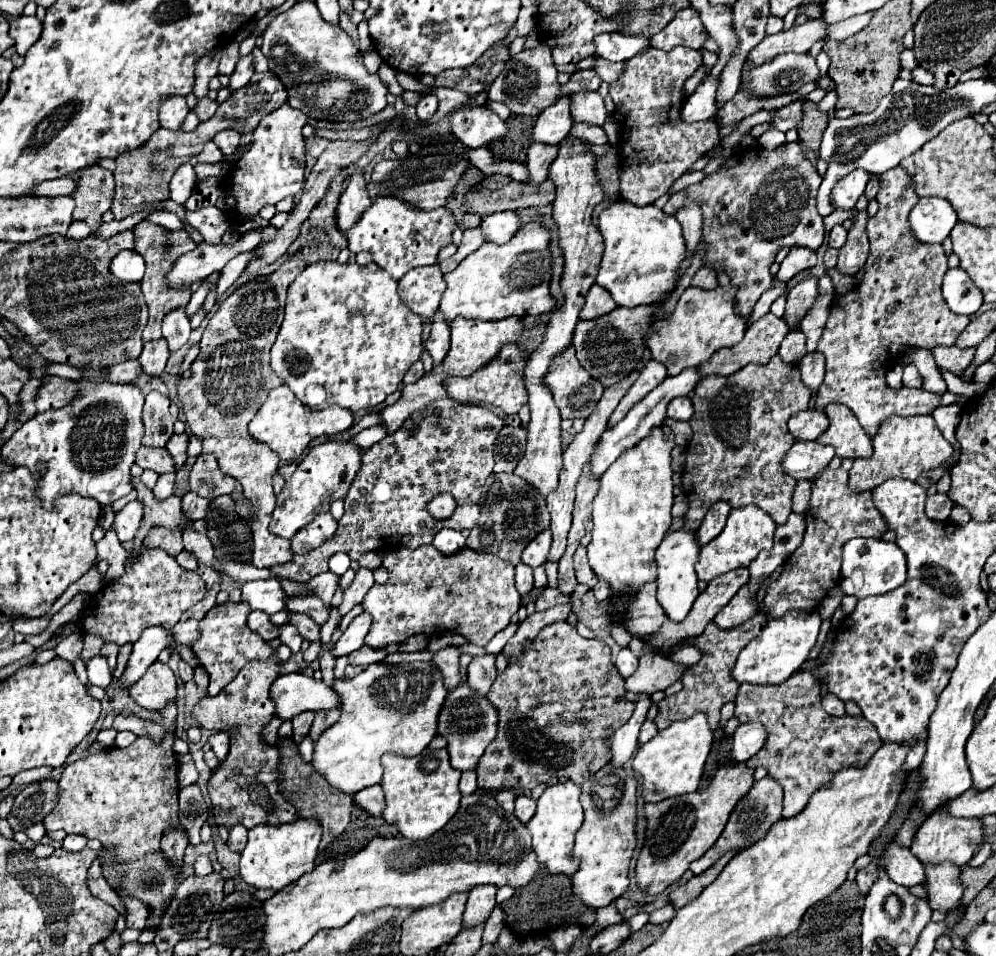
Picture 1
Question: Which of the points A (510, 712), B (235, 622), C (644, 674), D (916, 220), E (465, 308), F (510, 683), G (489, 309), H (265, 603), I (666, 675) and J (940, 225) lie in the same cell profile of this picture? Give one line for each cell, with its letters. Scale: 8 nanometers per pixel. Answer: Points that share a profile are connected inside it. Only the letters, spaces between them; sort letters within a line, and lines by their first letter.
A F
B
C I
D J
E G
H

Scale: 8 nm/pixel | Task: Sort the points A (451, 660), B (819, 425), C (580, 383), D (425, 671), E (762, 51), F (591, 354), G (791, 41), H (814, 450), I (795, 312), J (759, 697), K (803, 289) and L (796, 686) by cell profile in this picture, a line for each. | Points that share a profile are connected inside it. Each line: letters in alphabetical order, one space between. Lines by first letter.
A
B
C
D
E G
F
H
I K
J L

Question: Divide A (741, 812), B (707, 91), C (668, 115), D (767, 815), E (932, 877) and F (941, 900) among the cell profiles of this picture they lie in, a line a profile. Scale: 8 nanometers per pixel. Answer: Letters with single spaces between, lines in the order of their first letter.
A D
B
C
E F

